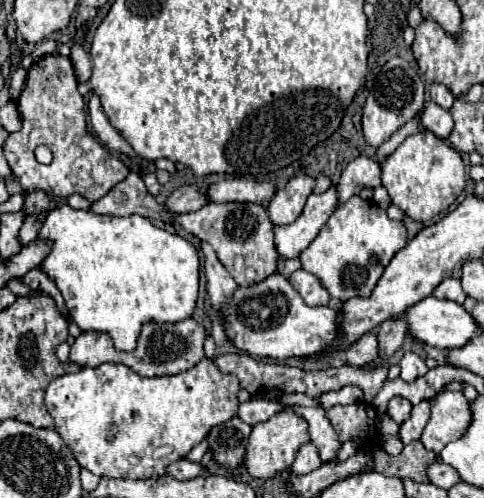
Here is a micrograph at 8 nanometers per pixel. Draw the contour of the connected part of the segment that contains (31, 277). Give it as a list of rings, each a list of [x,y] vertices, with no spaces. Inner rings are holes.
[[[36,268],[36,270],[30,270],[24,278],[22,278],[22,282],[26,284],[26,286],[30,286],[32,290],[42,290],[44,294],[48,294],[48,296],[52,296],[52,300],[56,300],[56,304],[58,304],[58,308],[62,310],[62,312],[66,312],[66,306],[64,306],[64,300],[62,300],[62,296],[60,296],[60,292],[56,290],[56,286]]]

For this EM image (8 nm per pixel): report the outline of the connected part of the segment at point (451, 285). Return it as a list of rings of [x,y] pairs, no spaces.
[[[446,278],[444,282],[440,282],[434,290],[434,296],[440,300],[454,300],[458,304],[462,304],[466,300],[466,294],[464,294],[458,278]]]

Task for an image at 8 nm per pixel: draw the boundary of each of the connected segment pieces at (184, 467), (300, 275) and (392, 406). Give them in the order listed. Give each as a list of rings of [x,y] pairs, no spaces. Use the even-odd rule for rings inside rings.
[[[184,458],[180,462],[168,464],[168,476],[176,478],[176,480],[190,480],[196,476],[208,476],[208,472],[206,472],[206,468],[202,468],[202,464],[190,462]]]
[[[298,270],[290,276],[290,284],[300,292],[300,296],[308,306],[328,306],[330,296],[324,290],[324,286],[320,286],[320,280],[314,274]]]
[[[394,396],[388,404],[388,416],[396,422],[396,424],[402,424],[408,416],[410,416],[410,410],[412,410],[412,404],[400,396]]]

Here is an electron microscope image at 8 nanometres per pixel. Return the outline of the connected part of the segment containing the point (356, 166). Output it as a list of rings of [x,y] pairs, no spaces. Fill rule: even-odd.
[[[360,156],[348,164],[348,168],[342,172],[340,180],[336,182],[336,194],[338,194],[338,206],[348,202],[352,196],[360,194],[364,188],[376,188],[380,186],[380,166],[372,162],[368,156]]]

